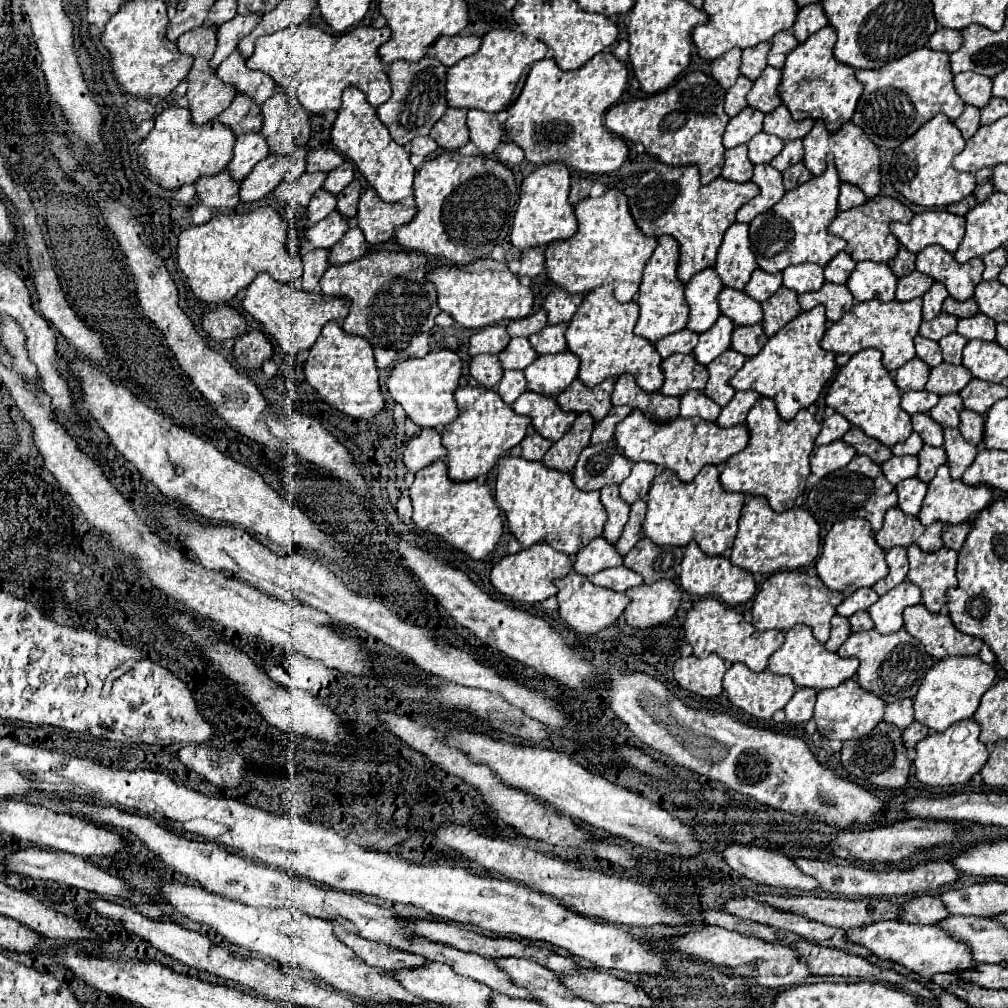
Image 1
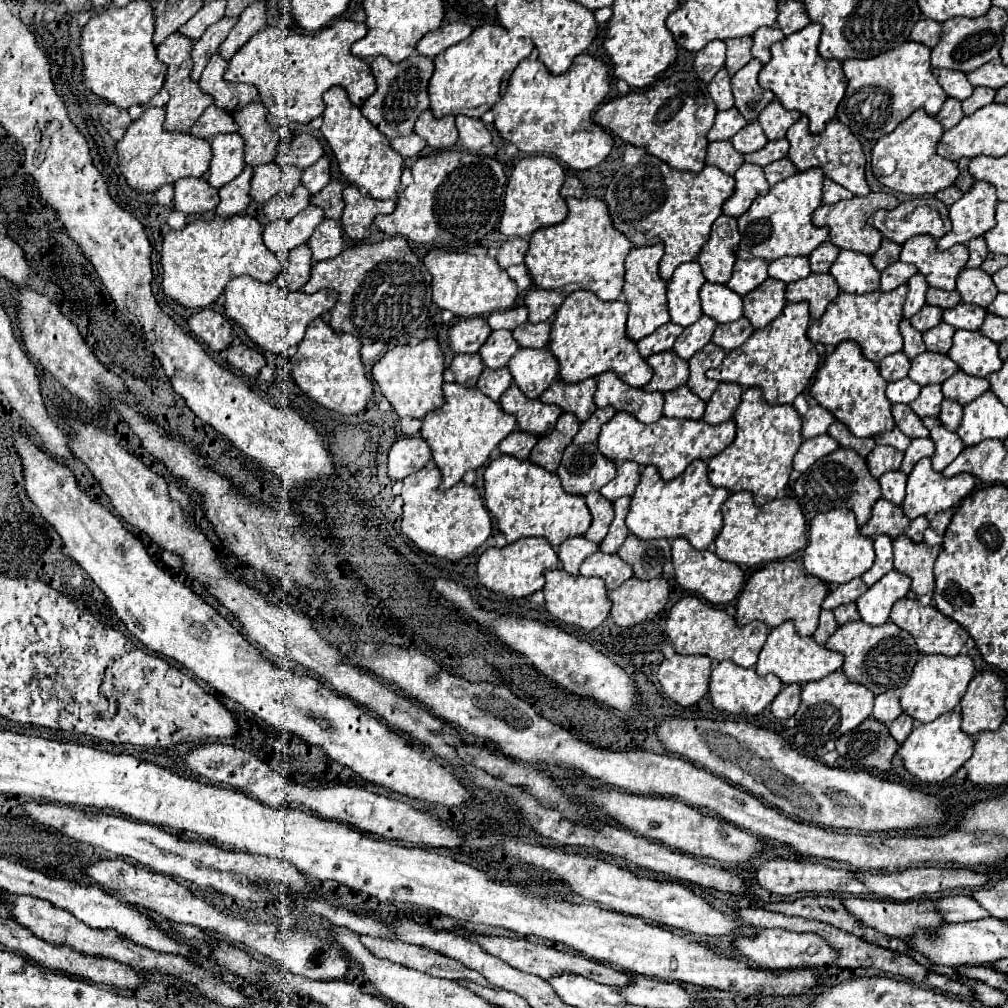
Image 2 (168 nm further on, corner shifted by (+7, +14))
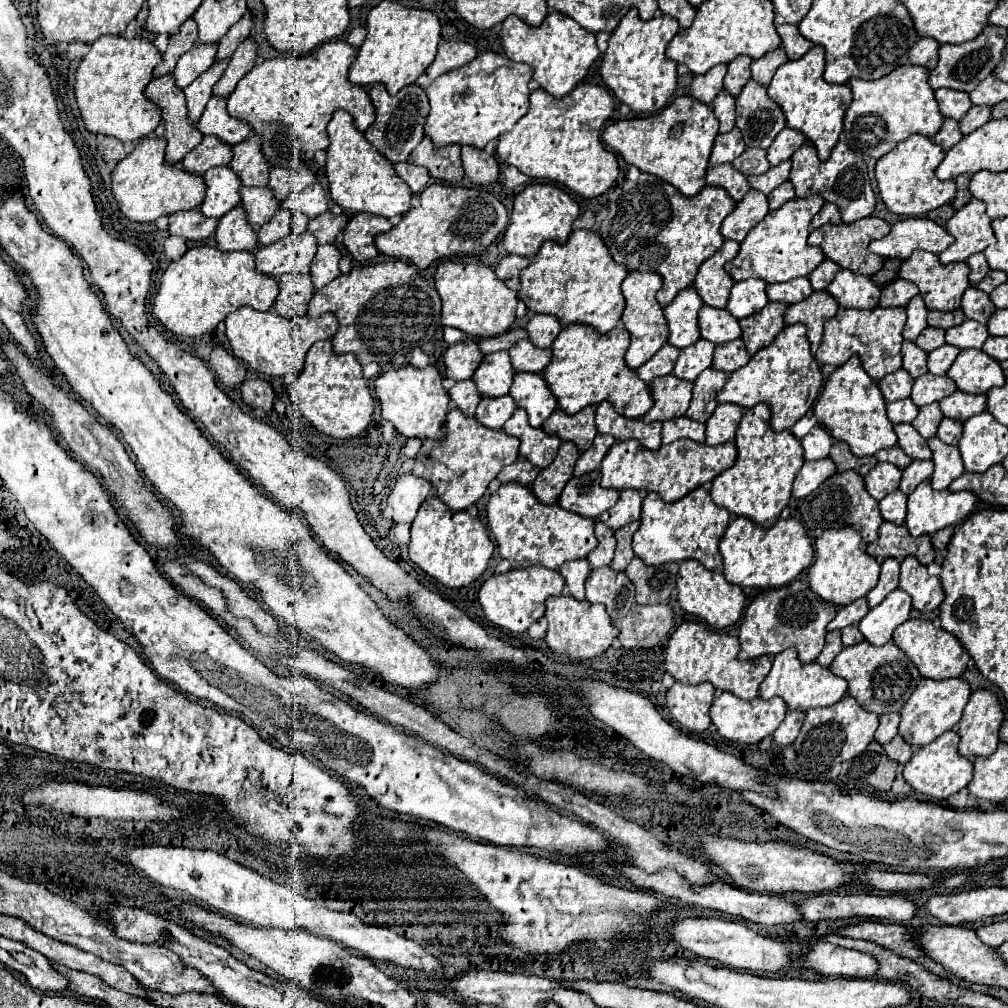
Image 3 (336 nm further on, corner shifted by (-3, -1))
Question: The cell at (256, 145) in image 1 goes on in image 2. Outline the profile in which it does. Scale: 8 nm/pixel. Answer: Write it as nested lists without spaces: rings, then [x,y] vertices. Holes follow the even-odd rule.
[[[226,133],[212,139],[212,161],[206,181],[214,189],[220,189],[230,179],[238,177],[244,165],[246,163],[242,161],[242,141],[238,141],[238,133]]]

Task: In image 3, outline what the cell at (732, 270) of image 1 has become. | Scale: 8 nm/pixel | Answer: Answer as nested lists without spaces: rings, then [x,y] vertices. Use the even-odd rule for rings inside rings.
[[[724,240],[722,248],[700,266],[698,276],[694,280],[694,288],[704,300],[704,304],[714,308],[726,308],[728,292],[732,290],[734,280],[724,270],[724,264],[734,260],[738,250],[740,250],[740,244],[736,240]]]

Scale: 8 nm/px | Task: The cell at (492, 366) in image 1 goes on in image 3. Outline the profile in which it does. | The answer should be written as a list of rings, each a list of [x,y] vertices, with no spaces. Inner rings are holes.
[[[460,380],[456,382],[450,390],[448,390],[452,402],[466,414],[466,416],[474,416],[476,406],[480,404],[482,396],[476,392],[476,384],[472,384],[472,380]]]

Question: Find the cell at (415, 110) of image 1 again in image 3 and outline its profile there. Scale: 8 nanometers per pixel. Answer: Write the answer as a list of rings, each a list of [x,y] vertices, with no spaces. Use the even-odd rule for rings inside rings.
[[[374,84],[370,88],[370,98],[376,108],[376,120],[364,132],[366,140],[394,164],[408,160],[410,152],[424,138],[424,118],[428,118],[426,88],[422,88],[418,84],[410,84],[410,86],[402,88],[396,96],[390,96],[388,90],[384,88],[384,84]]]

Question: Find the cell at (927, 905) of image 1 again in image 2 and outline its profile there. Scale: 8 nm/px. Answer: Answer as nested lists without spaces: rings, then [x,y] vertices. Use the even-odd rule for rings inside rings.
[[[964,895],[938,899],[936,905],[938,909],[942,909],[942,917],[946,917],[946,923],[966,923],[988,917],[986,909],[982,909],[972,897],[964,897]]]

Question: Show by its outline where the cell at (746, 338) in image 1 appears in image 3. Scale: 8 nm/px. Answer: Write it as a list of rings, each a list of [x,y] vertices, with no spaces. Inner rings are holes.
[[[738,338],[738,340],[716,346],[712,368],[718,368],[730,374],[748,362],[750,362],[750,356],[748,356],[748,350],[744,348],[744,340]]]

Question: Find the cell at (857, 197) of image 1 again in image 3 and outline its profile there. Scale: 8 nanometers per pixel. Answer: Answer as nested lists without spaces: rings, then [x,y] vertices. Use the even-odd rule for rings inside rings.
[[[824,204],[822,206],[822,210],[814,216],[814,220],[812,220],[812,228],[820,228],[820,226],[824,226],[824,224],[828,224],[828,222],[832,222],[832,224],[840,224],[842,222],[842,216],[840,216],[840,210],[836,208],[836,204]]]

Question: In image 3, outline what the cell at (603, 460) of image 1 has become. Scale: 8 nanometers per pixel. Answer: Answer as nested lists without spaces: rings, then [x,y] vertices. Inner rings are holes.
[[[596,470],[584,476],[572,476],[562,490],[558,504],[580,516],[598,518],[604,510],[618,502],[618,494],[620,492],[614,488],[600,486],[600,470]]]

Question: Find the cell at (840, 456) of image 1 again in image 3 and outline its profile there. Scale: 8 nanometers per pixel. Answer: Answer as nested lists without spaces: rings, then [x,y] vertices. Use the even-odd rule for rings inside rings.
[[[828,458],[806,462],[800,468],[800,472],[798,472],[796,480],[794,480],[792,496],[796,496],[796,498],[808,496],[812,490],[816,490],[832,474],[836,474],[836,464],[832,464],[832,460],[828,460]]]

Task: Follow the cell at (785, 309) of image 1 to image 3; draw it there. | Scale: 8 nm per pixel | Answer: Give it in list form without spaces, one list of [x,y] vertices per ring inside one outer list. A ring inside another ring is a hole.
[[[770,302],[760,312],[740,320],[742,326],[742,340],[746,342],[746,348],[750,354],[762,350],[768,346],[776,334],[786,326],[784,324],[784,312],[788,306]]]

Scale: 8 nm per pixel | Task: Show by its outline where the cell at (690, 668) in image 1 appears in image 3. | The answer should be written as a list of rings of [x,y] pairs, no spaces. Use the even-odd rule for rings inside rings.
[[[676,682],[668,692],[668,710],[674,720],[688,732],[704,732],[710,726],[710,706],[716,688],[712,684],[680,684]]]

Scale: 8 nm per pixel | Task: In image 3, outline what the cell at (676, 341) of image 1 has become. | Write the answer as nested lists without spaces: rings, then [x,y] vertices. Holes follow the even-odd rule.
[[[664,344],[646,364],[642,364],[636,372],[638,376],[650,384],[656,376],[666,376],[674,370],[674,364],[678,360],[678,354],[680,354],[680,348],[672,346],[672,344]]]

